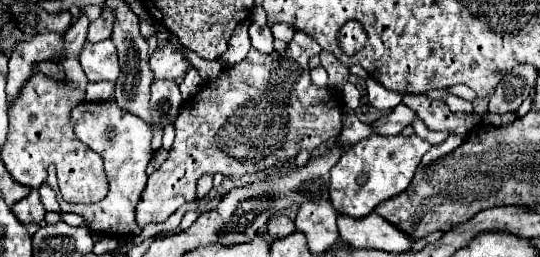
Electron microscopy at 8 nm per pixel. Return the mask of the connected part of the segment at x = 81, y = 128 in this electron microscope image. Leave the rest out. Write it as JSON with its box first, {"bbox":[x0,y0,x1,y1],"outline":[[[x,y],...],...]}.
{"bbox":[46,99,152,237],"outline":[[[110,99],[106,103],[90,103],[90,101],[80,103],[72,113],[72,121],[74,121],[74,131],[76,131],[78,139],[104,159],[104,167],[106,167],[106,175],[108,175],[108,195],[102,201],[92,203],[92,205],[68,203],[60,195],[58,181],[56,181],[56,169],[48,167],[46,183],[56,191],[60,211],[62,213],[72,211],[72,213],[84,215],[86,221],[88,221],[88,229],[98,231],[98,233],[116,235],[116,237],[138,235],[140,227],[134,221],[134,209],[136,209],[136,205],[140,201],[140,195],[142,195],[142,191],[146,187],[146,181],[148,181],[146,165],[152,159],[152,151],[150,151],[152,129],[150,129],[150,125],[146,125],[136,115],[130,115],[128,111],[122,111],[114,103],[114,99]]]}

